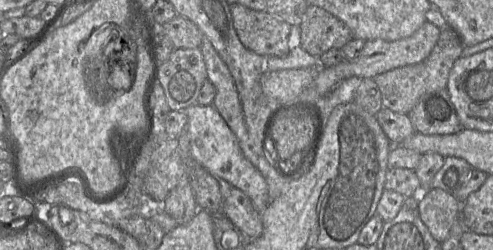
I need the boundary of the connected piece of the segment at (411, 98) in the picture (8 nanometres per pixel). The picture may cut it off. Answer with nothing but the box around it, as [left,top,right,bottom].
[374,26,466,114]

